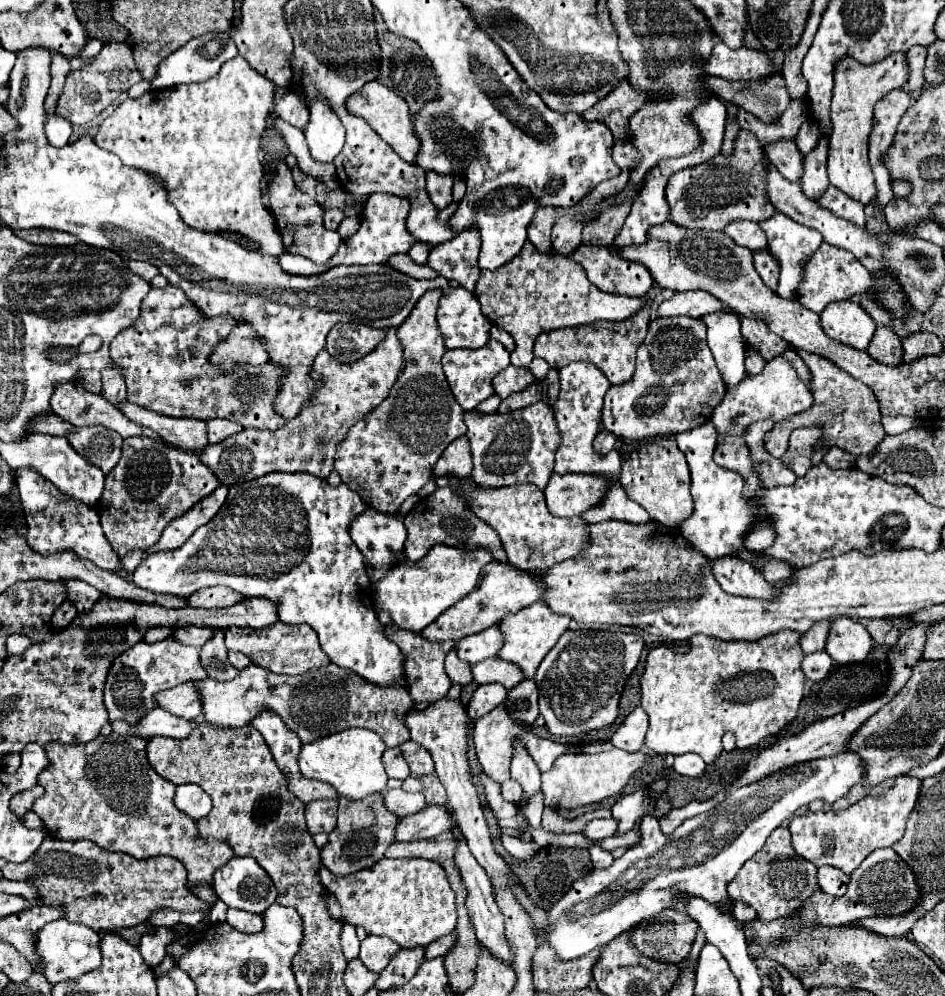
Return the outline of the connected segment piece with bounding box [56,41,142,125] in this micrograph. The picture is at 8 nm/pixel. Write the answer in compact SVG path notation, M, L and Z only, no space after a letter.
M118 41L106 43L92 63L84 65L78 71L68 73L64 91L58 99L56 115L68 119L72 125L84 125L94 117L98 117L102 111L106 111L122 93L126 93L138 81L142 81L142 75L134 67L130 45Z

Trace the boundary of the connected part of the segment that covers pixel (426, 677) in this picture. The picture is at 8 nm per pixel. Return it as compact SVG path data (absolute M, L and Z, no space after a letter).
M394 623L388 625L384 629L384 633L388 639L392 639L392 643L396 643L400 647L400 651L404 655L404 679L406 679L406 689L408 689L412 701L414 703L436 703L438 699L446 697L452 683L450 683L448 673L444 671L444 657L454 647L454 643L452 641L448 641L448 643L426 641L412 631L400 631L400 627L396 627Z

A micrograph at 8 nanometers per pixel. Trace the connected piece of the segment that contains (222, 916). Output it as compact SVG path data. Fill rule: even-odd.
M218 899L218 901L212 906L210 910L209 921L212 924L225 922L227 909L228 906Z

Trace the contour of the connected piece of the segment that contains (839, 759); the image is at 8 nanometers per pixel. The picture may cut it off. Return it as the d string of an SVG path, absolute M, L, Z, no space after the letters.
M840 753L786 767L784 771L776 771L776 775L768 775L768 779L760 779L760 783L736 789L716 805L718 809L686 819L666 841L662 841L656 817L644 815L640 823L642 843L614 859L608 869L594 869L574 881L570 891L548 911L548 925L542 931L546 943L556 951L560 961L570 961L610 943L640 921L668 907L676 907L672 899L674 893L690 893L714 905L730 903L726 883L762 849L776 827L818 797L834 803L860 781L862 773L864 763L854 753Z

